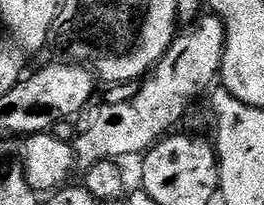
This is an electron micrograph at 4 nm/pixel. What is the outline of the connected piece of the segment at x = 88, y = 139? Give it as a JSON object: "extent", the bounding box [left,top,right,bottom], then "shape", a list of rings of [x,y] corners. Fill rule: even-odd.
{"extent":[72,16,226,171],"shape":[[[217,16],[209,17],[191,21],[187,25],[190,27],[175,37],[156,69],[137,87],[138,95],[131,102],[91,104],[78,115],[78,139],[76,134],[72,145],[79,171],[93,171],[101,162],[121,160],[129,154],[145,155],[155,142],[175,129],[174,118],[184,117],[190,102],[196,101],[202,93],[205,95],[215,85],[213,82],[219,77],[226,51],[226,25]]]}

